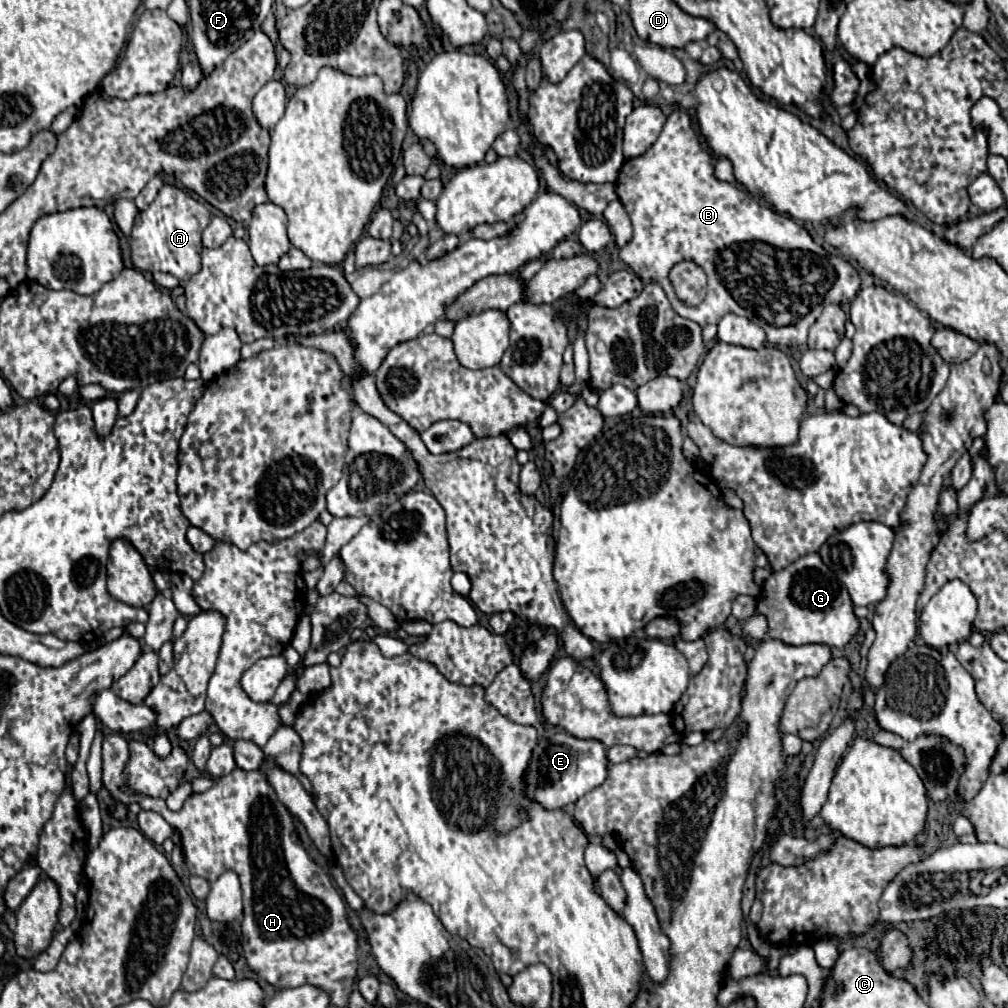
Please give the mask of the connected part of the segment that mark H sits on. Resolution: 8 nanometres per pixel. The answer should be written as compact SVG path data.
M235 769L233 773L221 777L221 779L215 779L215 785L211 789L207 789L205 793L197 793L197 795L191 795L185 805L181 807L181 811L173 813L167 809L165 801L163 799L153 799L153 797L143 797L139 807L143 811L155 811L159 813L173 829L177 829L181 833L181 845L183 845L183 855L185 855L185 863L187 863L187 869L191 871L191 875L199 875L199 877L205 877L207 881L215 881L223 871L235 871L237 875L241 875L241 887L243 887L243 913L245 913L245 919L243 919L243 951L245 951L245 959L247 959L247 965L257 971L265 981L269 981L271 985L277 985L277 987L299 987L299 985L315 985L323 991L327 991L331 995L331 1005L337 1005L337 1007L347 1007L347 999L353 991L353 979L355 979L355 973L357 973L357 935L353 933L353 929L349 927L347 923L347 913L345 913L345 901L341 897L341 893L333 887L329 875L315 863L309 859L307 851L303 849L303 843L299 841L299 835L295 831L295 825L293 825L293 817L291 813L287 811L287 807L277 799L277 793L273 791L273 787L269 785L269 781L265 779L263 771L245 771L245 769Z

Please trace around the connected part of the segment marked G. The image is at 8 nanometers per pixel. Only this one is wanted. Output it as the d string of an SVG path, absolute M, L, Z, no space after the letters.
M817 553L805 555L789 567L771 573L757 599L757 611L769 621L769 637L789 645L821 643L841 649L859 631L859 617L853 613L847 587L825 567Z

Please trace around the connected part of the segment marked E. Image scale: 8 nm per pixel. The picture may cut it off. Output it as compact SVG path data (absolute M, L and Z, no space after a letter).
M555 733L553 737L541 739L537 743L535 751L533 751L533 759L531 759L527 775L525 775L525 781L527 781L525 795L539 801L545 809L563 809L567 803L575 803L579 797L589 793L591 789L599 787L607 777L607 767L609 767L607 747L601 741L597 741L597 739L577 739L569 733Z

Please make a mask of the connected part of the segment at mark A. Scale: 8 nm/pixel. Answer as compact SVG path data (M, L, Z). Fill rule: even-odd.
M165 185L159 195L149 205L147 211L139 213L129 243L133 265L141 271L163 271L175 275L181 283L189 281L197 271L201 271L201 233L209 225L211 213L203 203L187 195L183 189Z

